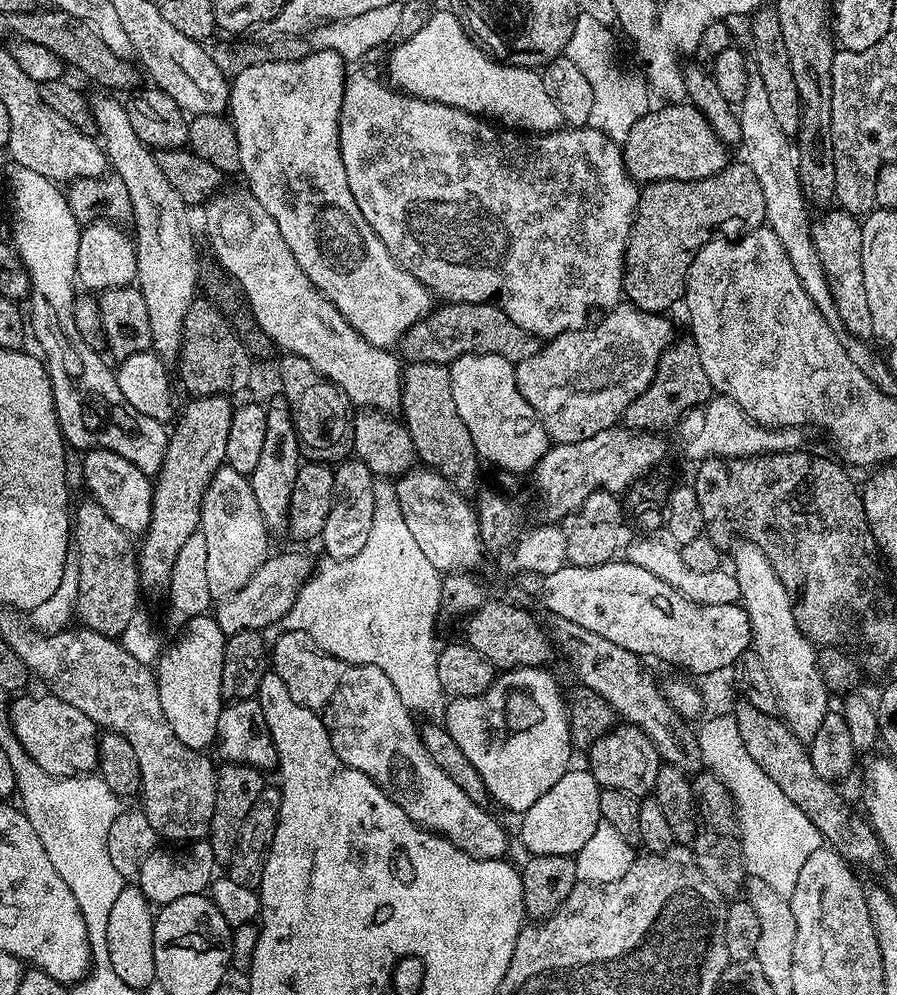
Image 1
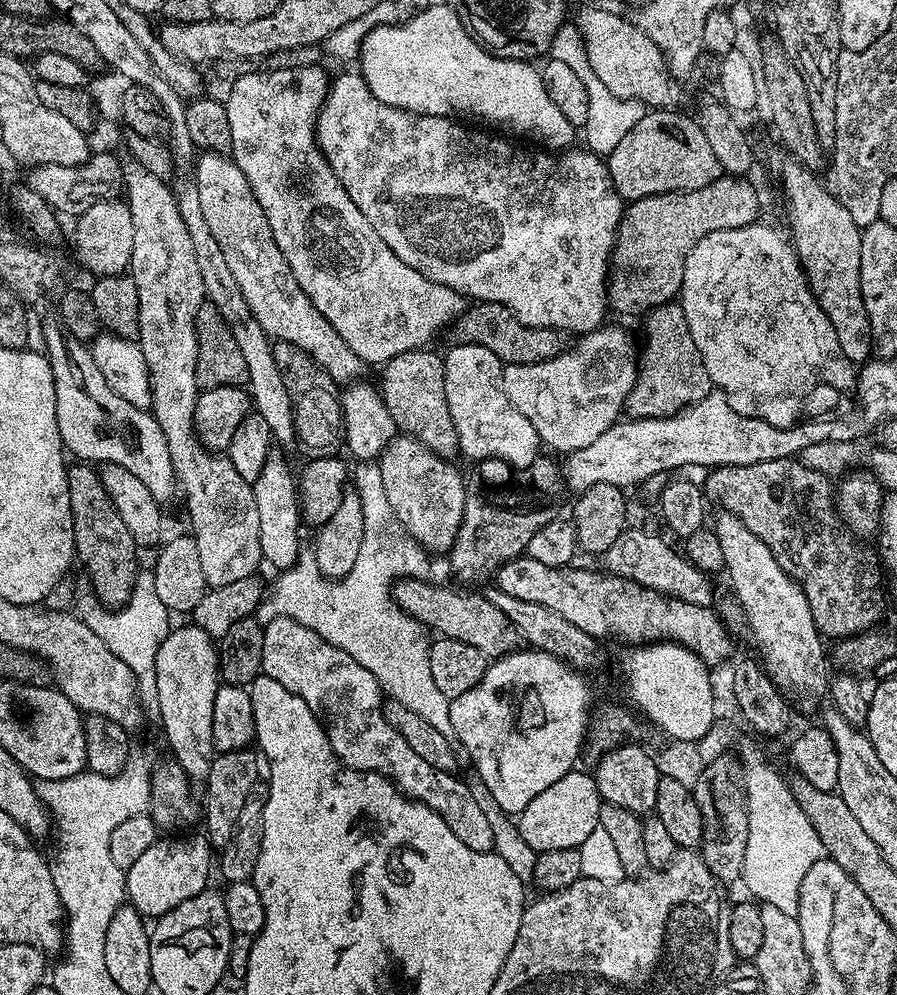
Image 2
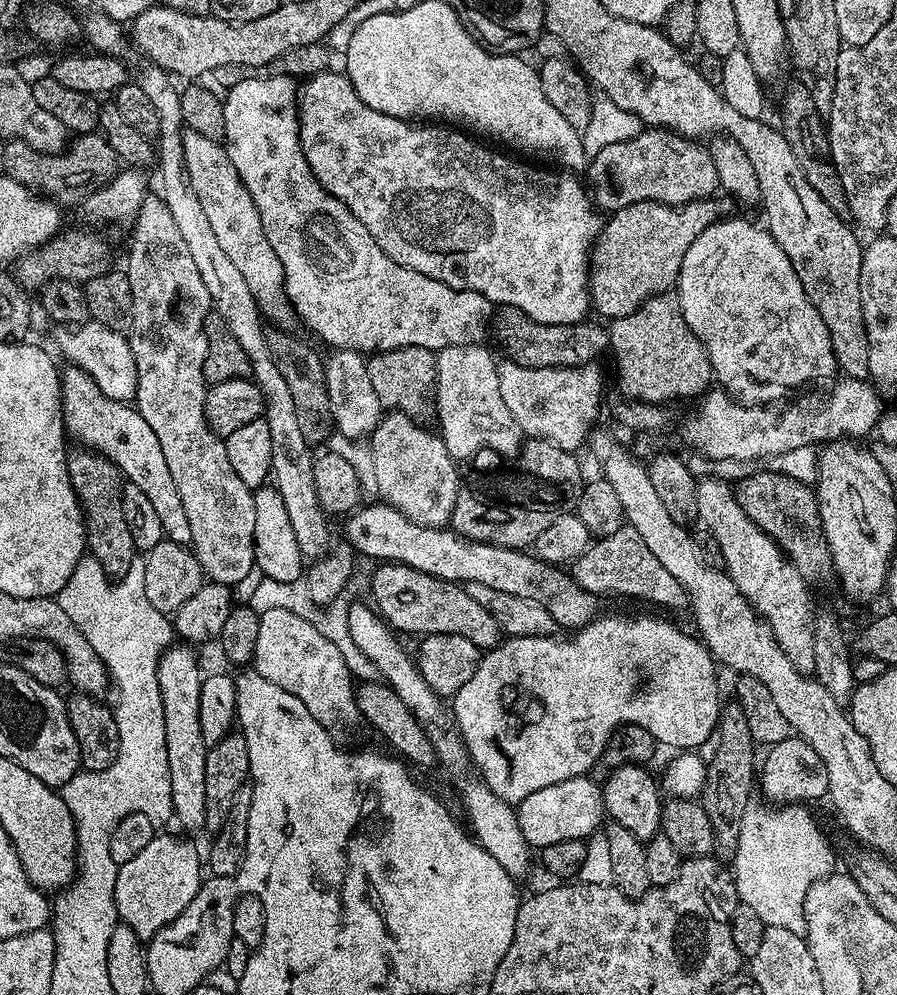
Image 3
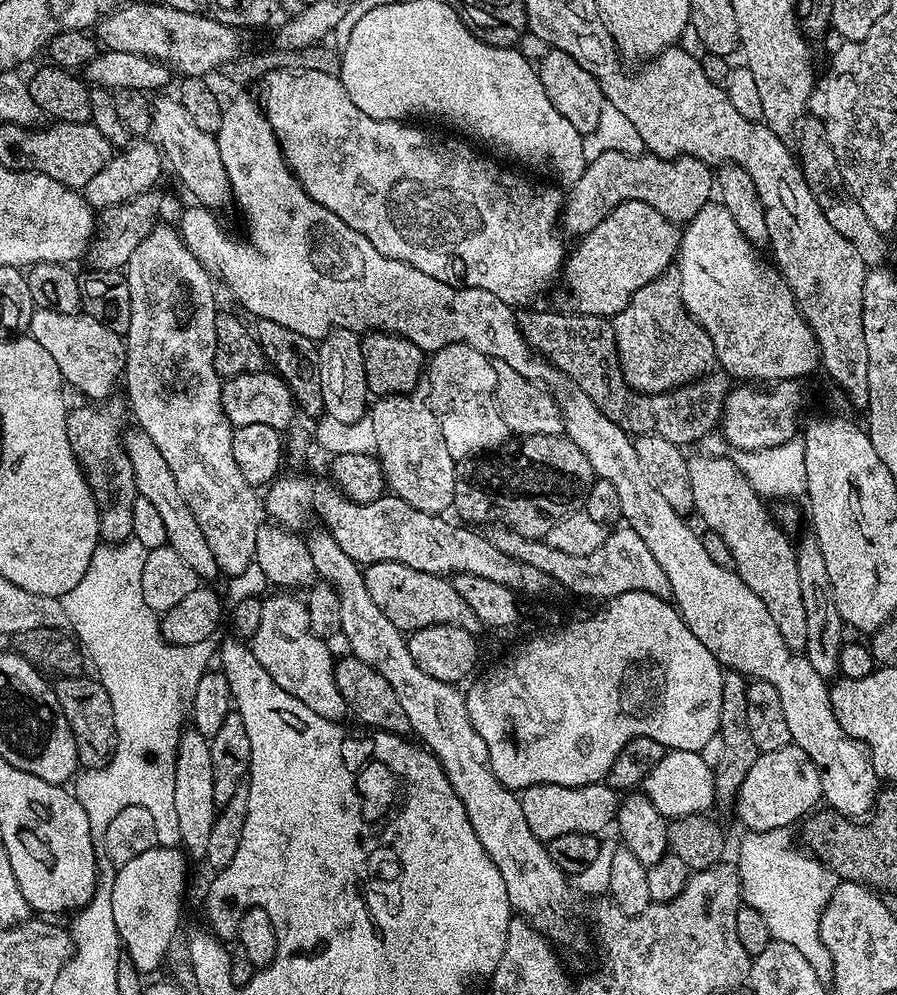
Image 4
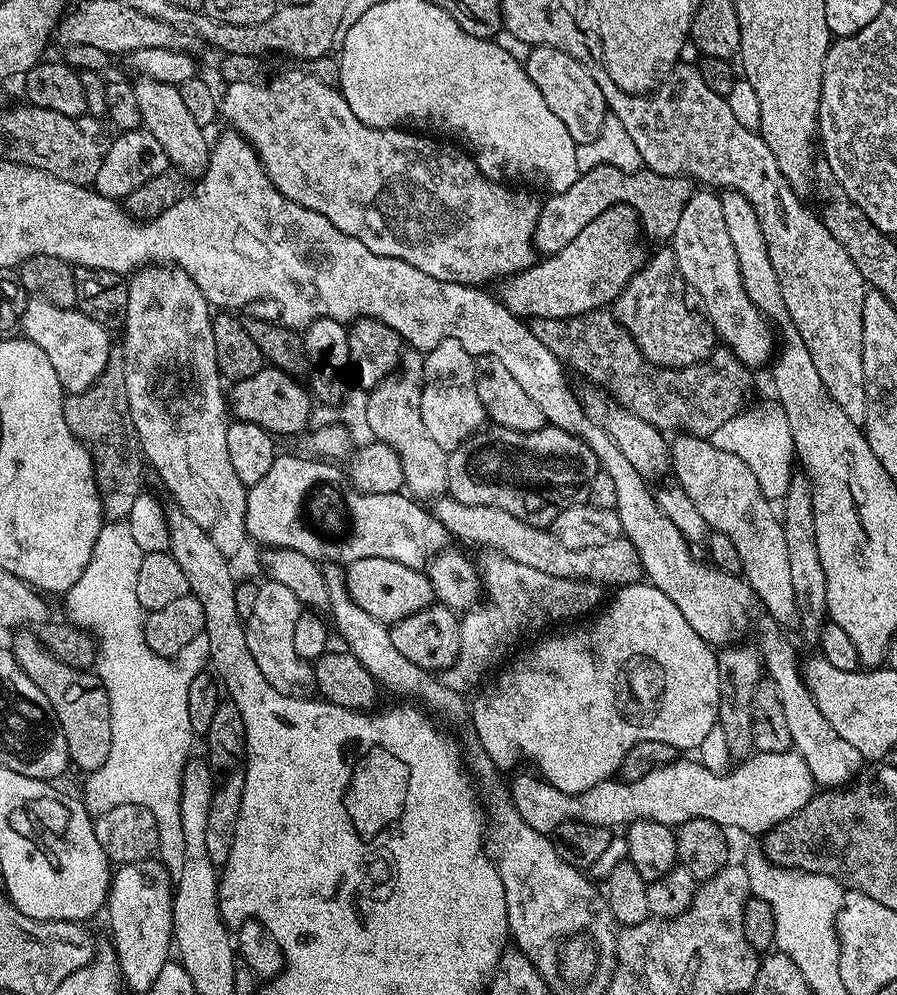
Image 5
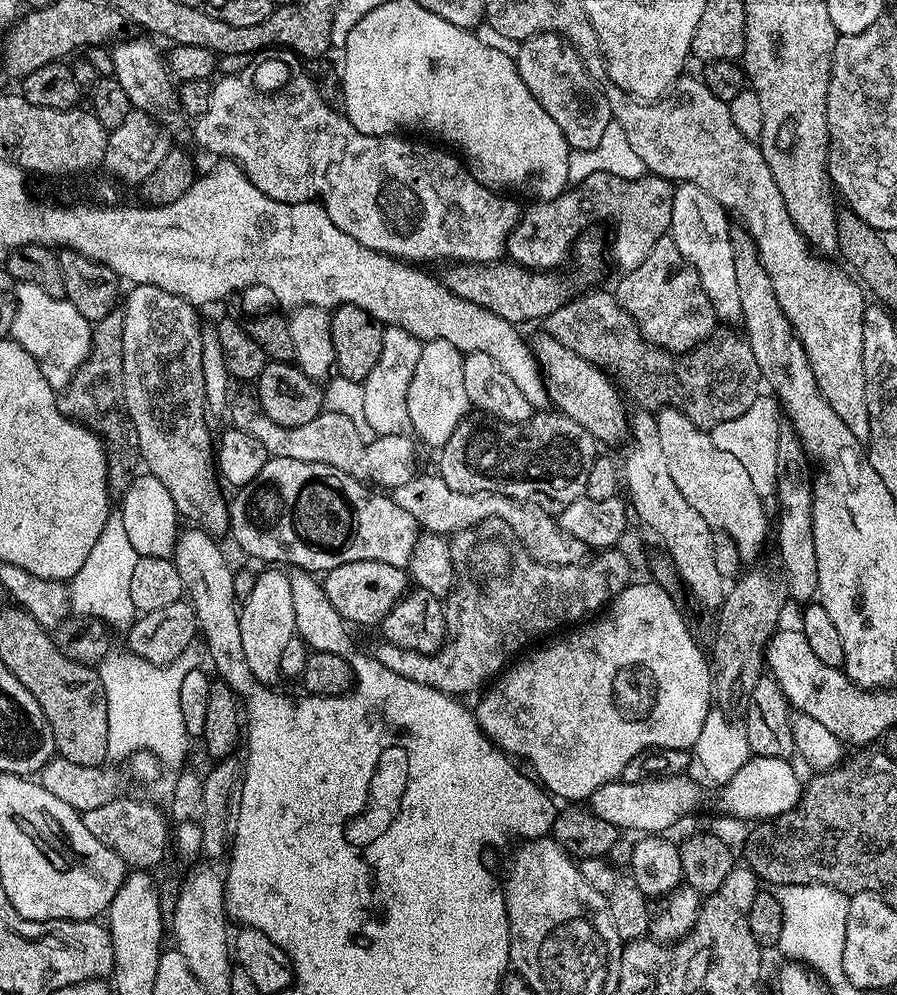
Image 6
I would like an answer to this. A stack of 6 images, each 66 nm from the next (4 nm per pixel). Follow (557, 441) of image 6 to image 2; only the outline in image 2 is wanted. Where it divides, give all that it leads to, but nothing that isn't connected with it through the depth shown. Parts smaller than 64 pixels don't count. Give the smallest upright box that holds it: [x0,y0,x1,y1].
[450,454,566,586]

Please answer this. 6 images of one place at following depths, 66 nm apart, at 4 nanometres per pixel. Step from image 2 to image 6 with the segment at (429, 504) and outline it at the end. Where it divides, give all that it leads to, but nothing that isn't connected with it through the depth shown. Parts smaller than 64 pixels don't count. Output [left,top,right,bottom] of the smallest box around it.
[362,326,422,436]

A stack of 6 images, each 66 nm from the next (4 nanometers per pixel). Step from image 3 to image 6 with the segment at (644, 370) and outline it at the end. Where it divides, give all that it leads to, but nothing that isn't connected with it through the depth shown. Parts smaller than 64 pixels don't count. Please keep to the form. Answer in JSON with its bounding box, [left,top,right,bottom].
[614,235,718,354]

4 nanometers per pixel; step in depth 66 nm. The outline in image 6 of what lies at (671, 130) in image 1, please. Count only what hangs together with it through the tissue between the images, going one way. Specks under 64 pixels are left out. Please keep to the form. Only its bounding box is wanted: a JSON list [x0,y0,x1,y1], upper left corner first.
[507,174,673,273]

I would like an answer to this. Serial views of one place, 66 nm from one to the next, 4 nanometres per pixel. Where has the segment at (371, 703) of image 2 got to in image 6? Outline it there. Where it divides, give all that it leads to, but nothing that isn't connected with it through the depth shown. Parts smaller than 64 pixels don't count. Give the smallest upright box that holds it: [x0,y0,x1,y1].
[238,566,297,686]

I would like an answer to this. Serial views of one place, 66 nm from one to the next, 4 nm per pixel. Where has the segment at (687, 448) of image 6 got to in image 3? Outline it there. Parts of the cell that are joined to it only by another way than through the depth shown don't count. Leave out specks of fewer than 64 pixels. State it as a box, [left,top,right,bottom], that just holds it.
[696,479,818,674]

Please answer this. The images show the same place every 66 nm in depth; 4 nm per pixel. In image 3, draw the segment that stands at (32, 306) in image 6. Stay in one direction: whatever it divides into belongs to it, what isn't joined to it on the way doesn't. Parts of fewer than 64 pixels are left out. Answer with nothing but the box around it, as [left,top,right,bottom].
[56,322,136,402]

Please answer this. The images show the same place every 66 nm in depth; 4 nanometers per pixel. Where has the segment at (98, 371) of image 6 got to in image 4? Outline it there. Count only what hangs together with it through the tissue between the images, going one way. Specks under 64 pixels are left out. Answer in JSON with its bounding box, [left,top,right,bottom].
[66,399,138,542]

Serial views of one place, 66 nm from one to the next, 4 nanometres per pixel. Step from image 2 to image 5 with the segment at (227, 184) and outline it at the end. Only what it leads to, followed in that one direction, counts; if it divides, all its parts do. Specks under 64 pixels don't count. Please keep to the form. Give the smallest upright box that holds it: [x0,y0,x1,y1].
[135,78,210,178]

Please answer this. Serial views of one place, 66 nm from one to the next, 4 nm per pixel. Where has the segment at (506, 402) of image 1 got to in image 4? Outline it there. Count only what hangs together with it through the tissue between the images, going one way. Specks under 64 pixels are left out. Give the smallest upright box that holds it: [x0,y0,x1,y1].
[426,344,509,461]

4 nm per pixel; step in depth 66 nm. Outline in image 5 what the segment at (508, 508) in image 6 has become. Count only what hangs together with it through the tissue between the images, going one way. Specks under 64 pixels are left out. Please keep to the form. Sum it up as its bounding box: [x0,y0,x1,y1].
[430,494,642,586]

